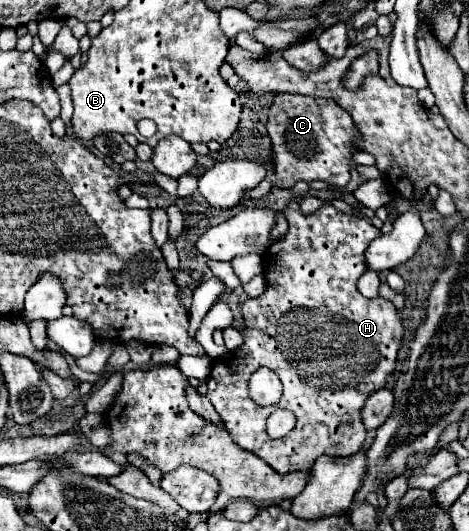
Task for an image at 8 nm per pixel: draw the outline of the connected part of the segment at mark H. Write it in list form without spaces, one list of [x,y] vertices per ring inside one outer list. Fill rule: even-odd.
[[[291,202],[291,204],[285,206],[283,214],[285,214],[287,220],[289,220],[289,230],[287,230],[287,234],[285,234],[281,240],[271,242],[269,248],[267,248],[265,254],[263,254],[267,290],[265,290],[265,294],[261,294],[259,298],[249,298],[249,300],[243,304],[245,326],[243,326],[241,332],[243,332],[243,336],[245,336],[245,344],[243,344],[241,348],[233,350],[233,352],[227,352],[223,358],[215,360],[215,364],[213,364],[213,368],[211,368],[211,374],[209,374],[209,378],[207,378],[207,398],[211,400],[211,404],[213,404],[213,408],[219,412],[219,416],[223,418],[225,428],[229,430],[231,438],[235,440],[235,444],[239,444],[239,448],[243,448],[243,450],[247,450],[247,452],[253,452],[255,456],[263,458],[275,472],[281,472],[281,474],[285,474],[285,472],[295,472],[295,470],[299,470],[299,468],[311,468],[311,466],[315,464],[315,460],[317,460],[319,456],[323,456],[323,454],[327,454],[327,456],[351,456],[351,454],[355,454],[355,452],[361,450],[361,444],[363,444],[365,434],[367,434],[367,430],[365,430],[365,426],[363,426],[363,422],[361,422],[361,408],[363,408],[365,400],[367,400],[375,390],[381,390],[381,388],[387,384],[389,374],[393,374],[393,370],[395,370],[397,352],[399,352],[401,338],[403,338],[403,324],[401,324],[401,320],[399,320],[399,316],[397,316],[397,308],[395,308],[389,300],[383,300],[383,298],[379,298],[379,296],[377,296],[377,298],[365,298],[365,296],[361,296],[361,292],[357,290],[357,280],[359,280],[359,276],[367,270],[367,266],[365,266],[365,256],[363,256],[363,254],[365,254],[367,246],[381,234],[381,230],[377,230],[369,220],[365,220],[365,218],[361,218],[361,216],[351,216],[351,214],[339,212],[333,204],[323,204],[315,214],[303,216],[301,210],[299,210],[299,204],[297,204],[297,202]],[[261,366],[273,370],[273,372],[277,374],[277,378],[281,380],[281,384],[283,384],[283,396],[281,396],[281,400],[279,400],[275,406],[267,406],[267,408],[257,406],[257,404],[251,400],[251,396],[249,396],[249,378],[251,378],[251,374],[253,374],[257,368],[261,368]],[[277,408],[291,410],[291,412],[295,414],[295,418],[297,418],[295,428],[293,428],[287,436],[283,436],[283,438],[279,438],[279,440],[269,438],[267,430],[265,430],[265,420],[267,420],[269,414],[271,414],[273,410],[277,410]]]

